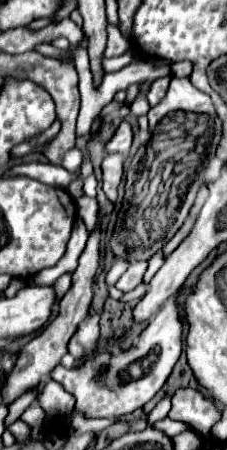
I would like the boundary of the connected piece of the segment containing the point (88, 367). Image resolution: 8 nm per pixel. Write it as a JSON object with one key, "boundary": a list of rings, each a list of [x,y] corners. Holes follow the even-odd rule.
{"boundary":[[[173,295],[161,311],[149,321],[149,325],[141,331],[139,343],[131,349],[113,349],[113,357],[107,363],[107,381],[105,385],[97,385],[93,381],[93,375],[99,371],[99,365],[93,359],[87,359],[77,369],[65,369],[63,365],[57,365],[51,373],[55,381],[59,381],[69,393],[75,397],[75,407],[81,409],[87,417],[121,417],[129,415],[137,409],[141,409],[149,399],[155,397],[155,393],[163,387],[167,381],[173,365],[177,363],[183,349],[183,317],[177,309],[177,295]],[[139,361],[143,365],[143,375],[139,379],[129,379],[125,375],[127,367],[131,363]]]}

